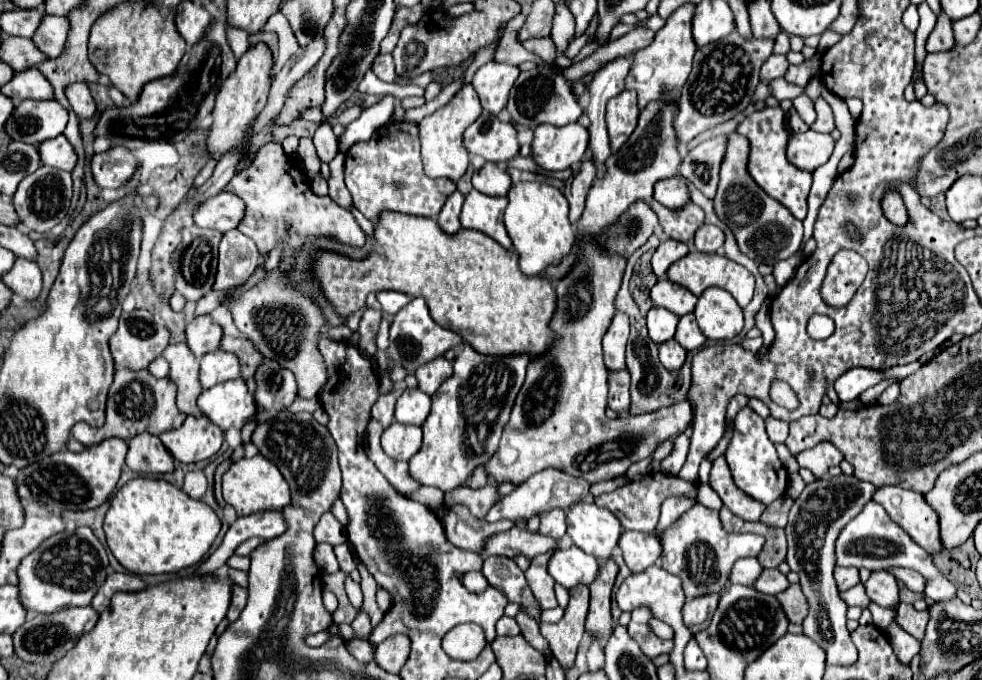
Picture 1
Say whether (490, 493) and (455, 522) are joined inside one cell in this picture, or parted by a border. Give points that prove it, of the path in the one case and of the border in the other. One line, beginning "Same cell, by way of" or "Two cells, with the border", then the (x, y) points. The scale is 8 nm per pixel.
Two cells, with the border (444, 503), (446, 503), (447, 505), (454, 505), (457, 503), (465, 504), (469, 508), (469, 511), (476, 518), (485, 519)

